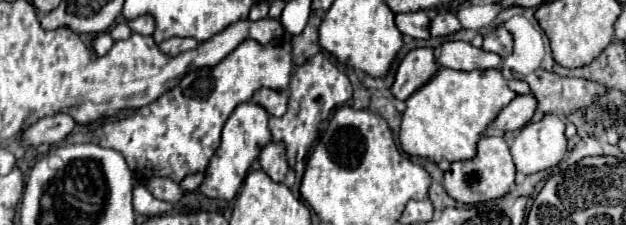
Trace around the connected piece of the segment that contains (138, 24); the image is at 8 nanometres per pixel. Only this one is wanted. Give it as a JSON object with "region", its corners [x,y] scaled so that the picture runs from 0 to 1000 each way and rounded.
{"region":[[[214,80],[214,89],[204,89],[204,116],[211,142],[220,142],[220,151],[243,151],[246,116],[243,116],[243,80]]]}

